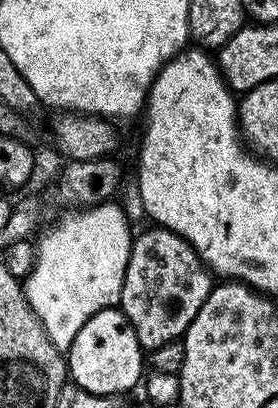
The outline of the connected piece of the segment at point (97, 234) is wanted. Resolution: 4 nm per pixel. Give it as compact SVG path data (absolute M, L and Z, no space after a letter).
M117 202L69 210L58 216L61 217L49 229L46 227L36 237L33 268L24 278L23 287L31 310L39 318L43 330L47 330L47 338L51 338L53 345L65 354L68 353L71 342L75 342L75 334L83 330L83 326L90 318L99 314L99 310L120 305L123 278L127 274L127 262L133 249L134 233L129 232L129 220Z

